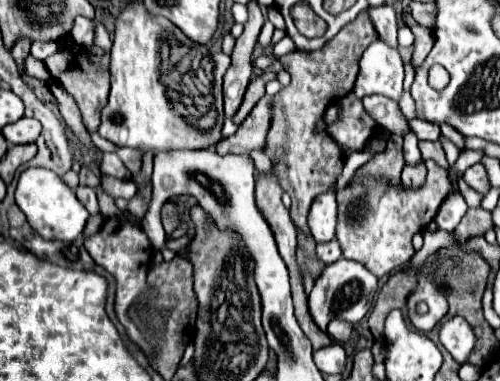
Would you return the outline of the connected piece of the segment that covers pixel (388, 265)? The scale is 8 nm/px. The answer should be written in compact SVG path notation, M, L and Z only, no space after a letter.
M433 160L425 161L427 176L419 190L397 190L387 182L377 182L367 178L365 182L351 182L347 188L337 192L339 202L339 224L337 240L347 260L361 262L377 278L405 266L415 250L411 238L415 232L425 230L425 226L435 218L441 202L451 190L449 174Z

